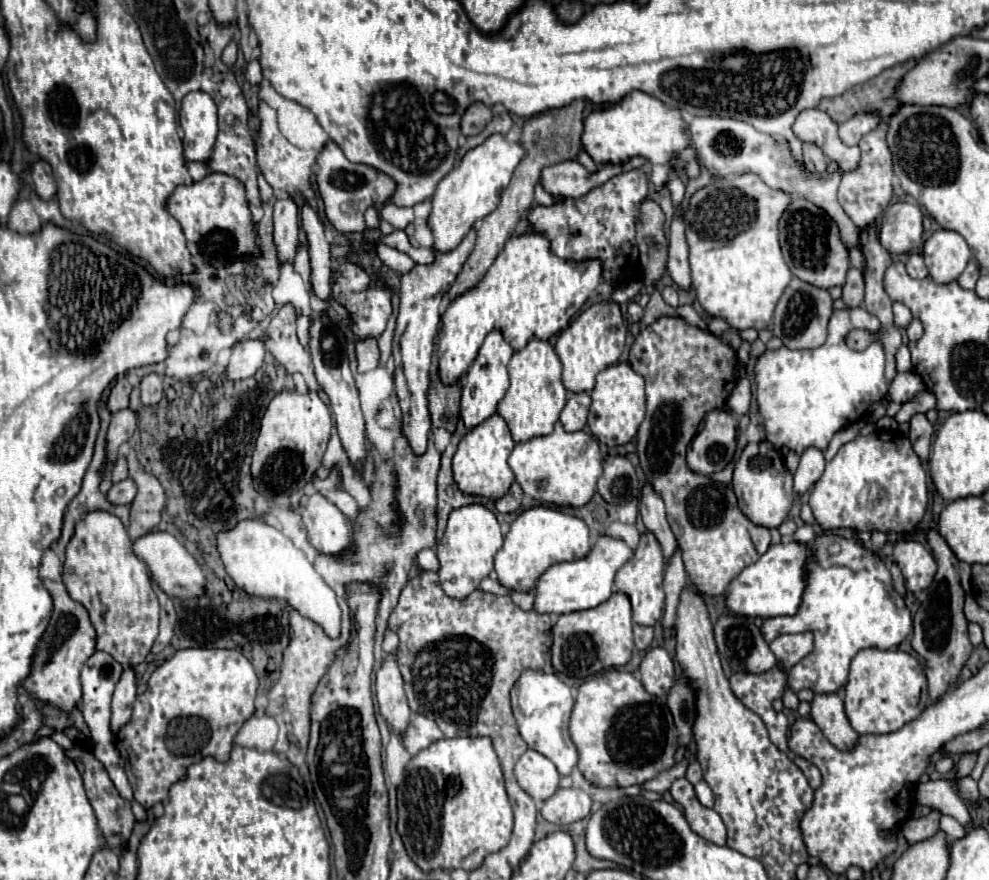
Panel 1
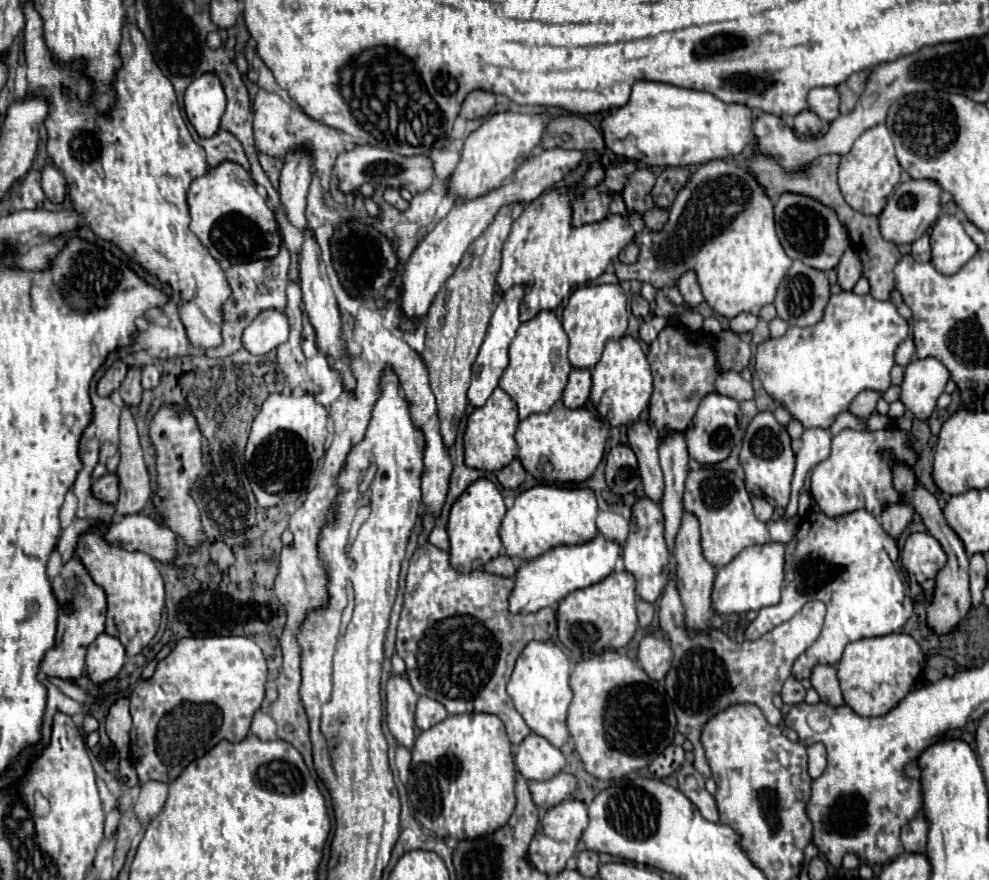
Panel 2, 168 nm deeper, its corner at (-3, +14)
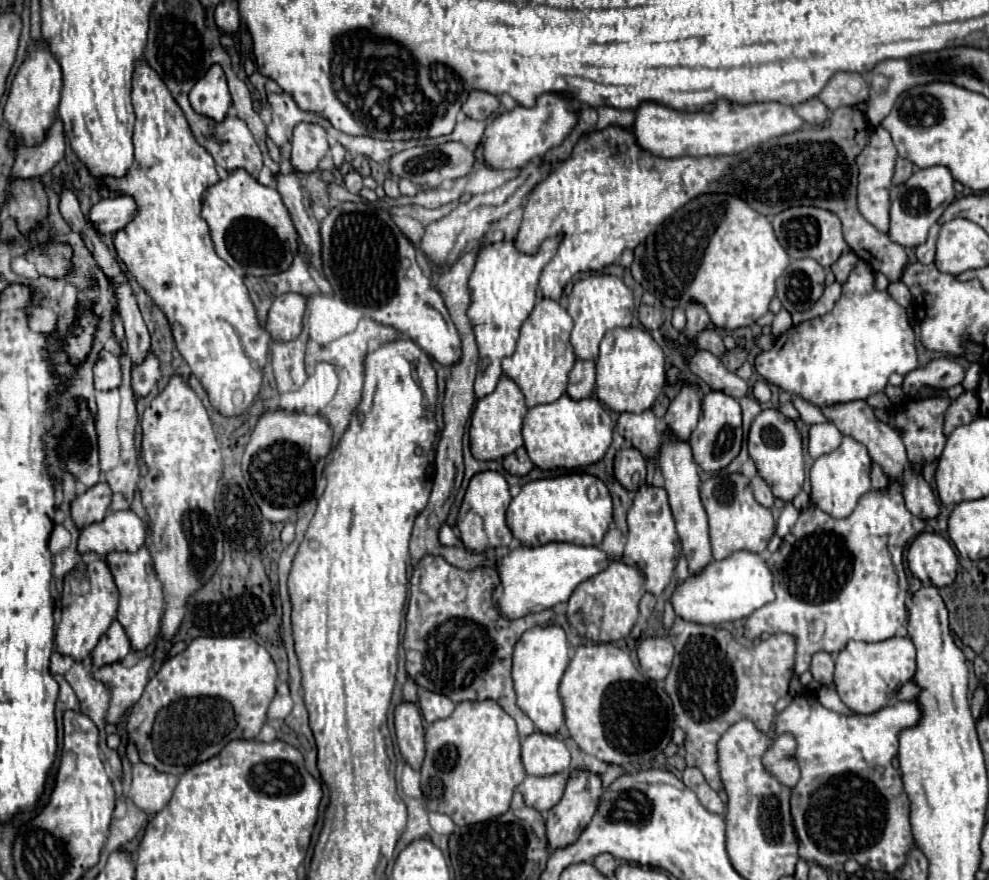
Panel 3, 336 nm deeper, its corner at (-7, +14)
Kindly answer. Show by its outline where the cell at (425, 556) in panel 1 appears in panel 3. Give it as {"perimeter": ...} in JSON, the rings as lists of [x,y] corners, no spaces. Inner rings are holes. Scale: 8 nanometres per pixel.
{"perimeter":[[[443,524],[441,532],[439,532],[439,540],[443,546],[461,546],[461,540],[455,536],[455,532],[447,524]]]}

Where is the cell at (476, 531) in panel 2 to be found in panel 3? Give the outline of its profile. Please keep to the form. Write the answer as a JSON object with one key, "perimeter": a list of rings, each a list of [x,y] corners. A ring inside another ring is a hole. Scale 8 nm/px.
{"perimeter":[[[493,470],[479,472],[471,478],[463,504],[459,508],[457,516],[457,528],[461,532],[461,542],[465,548],[473,552],[485,552],[485,548],[497,548],[497,546],[509,546],[513,534],[505,522],[505,512],[511,502],[509,484],[507,480]]]}

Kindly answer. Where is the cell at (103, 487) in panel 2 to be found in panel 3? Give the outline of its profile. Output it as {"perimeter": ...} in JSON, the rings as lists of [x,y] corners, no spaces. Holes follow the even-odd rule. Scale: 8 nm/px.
{"perimeter":[[[105,482],[95,484],[87,492],[79,494],[71,502],[71,518],[75,528],[83,528],[93,522],[101,522],[111,504],[111,488]]]}

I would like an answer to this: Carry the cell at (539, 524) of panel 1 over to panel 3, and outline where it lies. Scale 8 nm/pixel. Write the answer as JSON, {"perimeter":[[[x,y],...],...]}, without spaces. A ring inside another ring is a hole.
{"perimeter":[[[587,472],[531,480],[521,488],[507,508],[507,524],[523,546],[539,546],[547,542],[601,546],[611,520],[613,500],[607,486]]]}

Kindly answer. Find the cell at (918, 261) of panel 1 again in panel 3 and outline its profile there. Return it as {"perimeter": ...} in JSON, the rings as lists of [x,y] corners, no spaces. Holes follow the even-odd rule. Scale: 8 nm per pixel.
{"perimeter":[[[933,224],[931,230],[929,230],[929,238],[925,244],[917,246],[915,254],[917,254],[917,260],[921,264],[931,264],[935,260],[935,244],[937,244],[937,236],[939,236],[939,224]]]}

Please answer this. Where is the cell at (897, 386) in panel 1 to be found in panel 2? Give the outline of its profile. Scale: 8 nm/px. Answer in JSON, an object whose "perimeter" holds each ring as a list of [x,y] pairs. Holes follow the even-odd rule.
{"perimeter":[[[913,360],[905,368],[905,378],[901,384],[901,402],[915,418],[929,420],[947,380],[949,372],[939,360]]]}

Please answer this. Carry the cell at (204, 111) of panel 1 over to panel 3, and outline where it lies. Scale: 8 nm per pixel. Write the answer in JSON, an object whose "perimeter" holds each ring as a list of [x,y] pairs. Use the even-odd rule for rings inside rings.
{"perimeter":[[[219,64],[211,66],[207,74],[193,86],[193,92],[189,94],[189,102],[193,104],[195,112],[205,114],[217,122],[227,116],[231,94],[227,88],[225,72]]]}

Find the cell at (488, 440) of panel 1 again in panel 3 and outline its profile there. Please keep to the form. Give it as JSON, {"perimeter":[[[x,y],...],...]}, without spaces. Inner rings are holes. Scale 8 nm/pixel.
{"perimeter":[[[501,376],[495,392],[477,400],[477,406],[473,410],[471,428],[469,428],[473,456],[477,460],[497,460],[515,452],[523,444],[521,426],[523,426],[525,414],[527,414],[527,406],[525,406],[523,392],[509,376]]]}

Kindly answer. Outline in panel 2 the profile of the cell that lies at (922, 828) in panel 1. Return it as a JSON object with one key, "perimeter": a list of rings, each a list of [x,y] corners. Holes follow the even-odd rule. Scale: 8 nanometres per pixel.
{"perimeter":[[[917,816],[909,824],[905,824],[903,832],[901,832],[901,842],[903,842],[905,850],[907,852],[925,852],[927,832],[929,832],[929,822],[925,816]]]}

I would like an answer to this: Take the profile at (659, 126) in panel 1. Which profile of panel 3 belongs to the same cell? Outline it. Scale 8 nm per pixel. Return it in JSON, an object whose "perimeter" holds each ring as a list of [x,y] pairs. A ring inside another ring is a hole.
{"perimeter":[[[719,100],[713,112],[677,112],[663,104],[643,102],[637,108],[633,130],[641,148],[661,158],[679,158],[679,156],[739,154],[755,144],[795,132],[803,124],[805,122],[797,116],[793,106],[785,106],[777,102],[739,106]]]}

